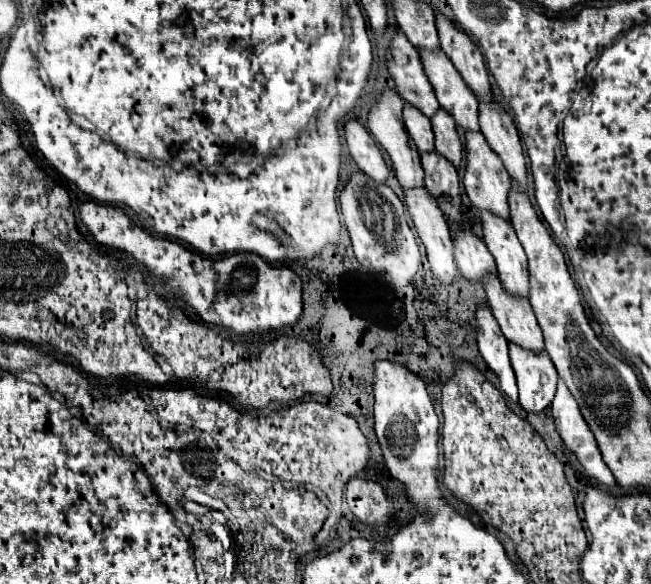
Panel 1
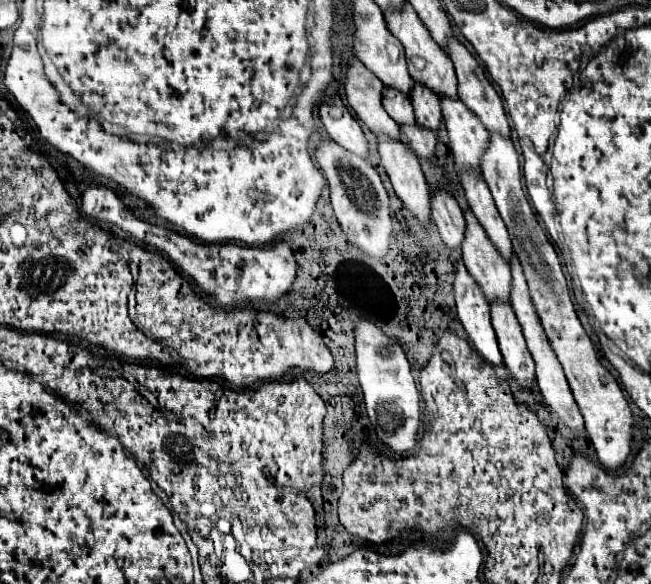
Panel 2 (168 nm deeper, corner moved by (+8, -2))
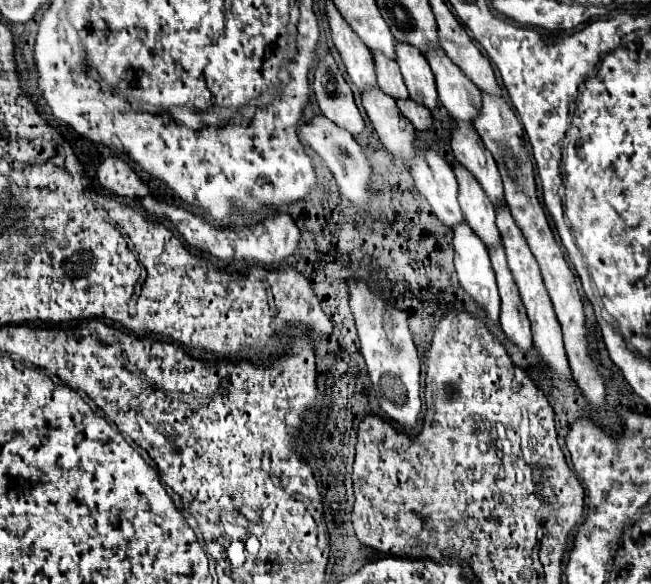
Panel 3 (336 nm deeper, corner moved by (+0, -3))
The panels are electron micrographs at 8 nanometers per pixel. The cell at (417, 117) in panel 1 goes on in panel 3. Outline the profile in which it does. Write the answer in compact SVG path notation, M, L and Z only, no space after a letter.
M373 52L373 62L375 62L375 70L377 70L377 84L383 92L387 92L393 98L409 98L409 92L405 88L403 76L397 68L397 62L387 58L381 52Z

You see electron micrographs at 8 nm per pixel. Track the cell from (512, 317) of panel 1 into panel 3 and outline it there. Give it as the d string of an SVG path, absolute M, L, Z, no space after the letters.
M453 160L451 168L459 184L459 206L465 220L469 222L473 232L487 244L487 248L493 248L493 244L499 244L501 240L495 226L495 206L491 204L481 184L469 172L465 172L465 166Z

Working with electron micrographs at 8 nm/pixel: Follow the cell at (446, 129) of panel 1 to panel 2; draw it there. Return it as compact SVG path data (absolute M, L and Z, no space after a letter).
M415 83L413 95L411 95L417 123L429 131L439 131L443 123L443 113L441 113L441 99L439 95L433 95L433 91L425 91L419 83Z

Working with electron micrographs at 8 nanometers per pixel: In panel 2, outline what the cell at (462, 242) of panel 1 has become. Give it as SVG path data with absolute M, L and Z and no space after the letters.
M437 191L435 197L431 197L431 211L445 247L459 249L465 237L465 217L457 201L449 193Z

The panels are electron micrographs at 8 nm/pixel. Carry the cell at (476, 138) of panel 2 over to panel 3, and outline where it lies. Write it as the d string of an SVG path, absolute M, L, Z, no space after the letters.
M427 48L425 58L435 74L439 102L455 120L473 122L481 106L479 88L461 72L461 68L441 48Z

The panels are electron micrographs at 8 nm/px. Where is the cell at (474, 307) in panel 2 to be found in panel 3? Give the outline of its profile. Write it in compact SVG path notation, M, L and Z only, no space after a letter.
M459 222L453 226L453 248L455 248L455 270L459 276L461 288L483 308L483 312L491 320L499 320L499 292L495 284L495 272L489 262L489 252L467 222Z

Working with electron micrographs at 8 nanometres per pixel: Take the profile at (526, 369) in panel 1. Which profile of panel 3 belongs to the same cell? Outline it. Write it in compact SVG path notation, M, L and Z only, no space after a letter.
M503 246L489 250L493 270L497 274L497 286L501 294L501 326L505 334L523 350L531 348L531 326L529 318L525 314L525 306L521 302L517 284L513 280L513 274L507 266L505 250Z

